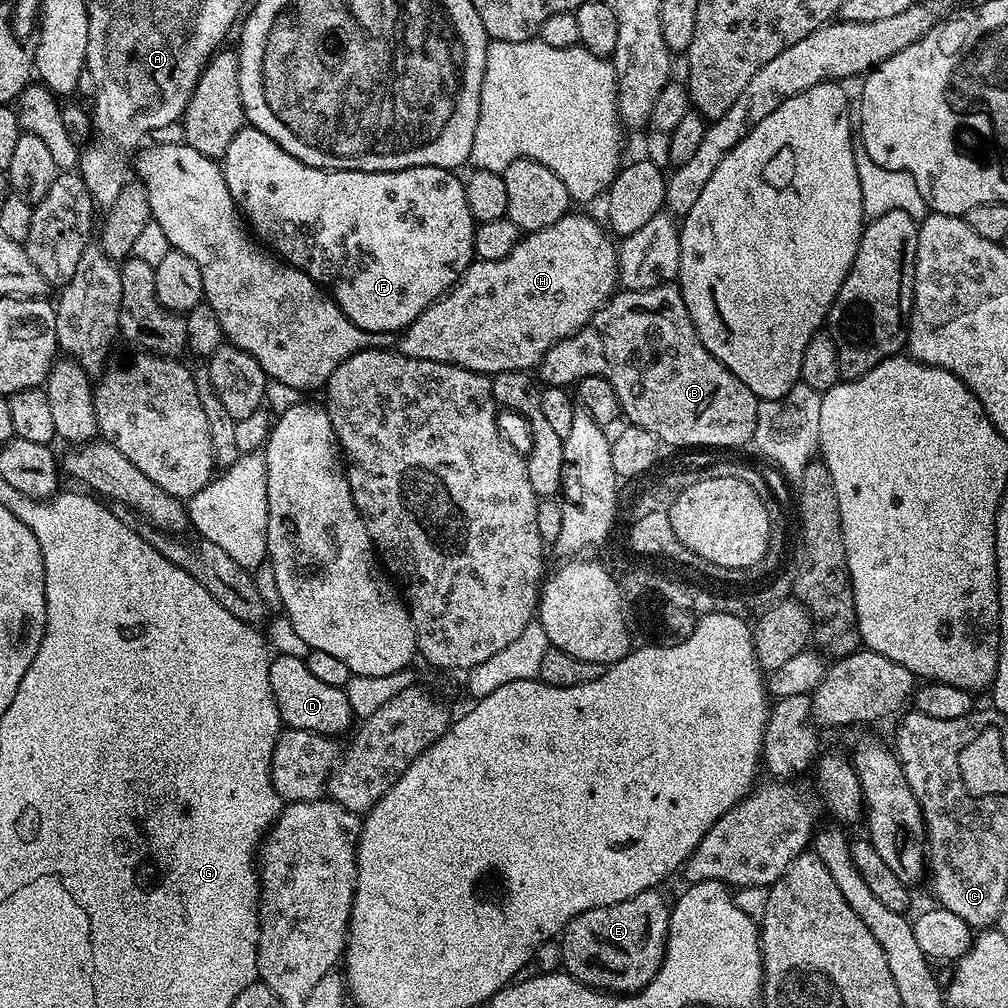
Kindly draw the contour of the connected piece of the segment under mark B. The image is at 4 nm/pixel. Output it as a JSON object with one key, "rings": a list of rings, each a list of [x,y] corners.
{"rings":[[[676,282],[637,292],[617,291],[592,315],[585,328],[546,350],[538,365],[539,372],[539,379],[554,388],[575,385],[587,376],[606,378],[614,386],[614,394],[618,394],[623,419],[633,428],[650,430],[664,446],[696,448],[701,444],[704,448],[736,448],[749,443],[756,429],[758,397],[706,350]]]}

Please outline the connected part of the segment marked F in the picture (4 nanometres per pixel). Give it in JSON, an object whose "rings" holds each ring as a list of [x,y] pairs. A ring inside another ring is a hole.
{"rings":[[[251,126],[240,128],[238,134],[234,134],[234,142],[230,142],[230,146],[222,157],[222,167],[226,186],[230,186],[230,194],[234,198],[236,207],[240,209],[251,231],[269,249],[279,253],[293,268],[301,268],[311,280],[315,280],[317,284],[327,289],[336,305],[346,314],[346,318],[350,318],[350,322],[357,324],[366,333],[403,333],[404,329],[409,328],[435,300],[440,299],[445,292],[449,292],[460,281],[463,272],[472,265],[477,223],[472,219],[470,206],[466,206],[464,180],[456,177],[455,171],[434,166],[403,168],[397,172],[337,172],[326,168],[315,168],[306,166],[298,158],[286,154],[286,150],[278,146],[278,142],[262,134],[262,130]]]}

